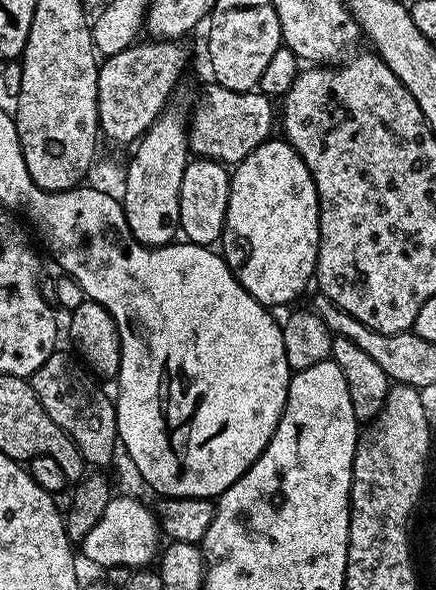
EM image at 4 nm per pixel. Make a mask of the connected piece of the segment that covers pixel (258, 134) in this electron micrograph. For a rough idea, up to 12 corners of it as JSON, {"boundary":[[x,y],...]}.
{"boundary":[[213,81],[190,111],[197,158],[237,165],[271,136],[273,100]]}

